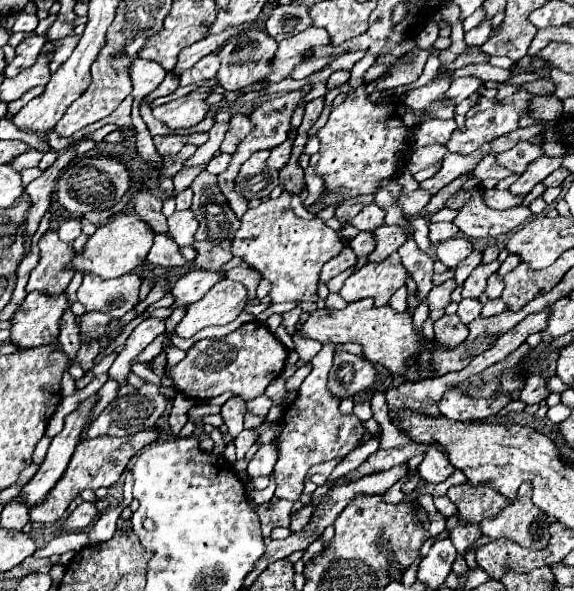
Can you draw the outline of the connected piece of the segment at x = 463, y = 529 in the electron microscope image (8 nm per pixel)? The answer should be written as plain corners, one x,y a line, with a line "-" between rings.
459,516
447,518
447,528
451,530
451,542
457,548
459,556
465,558
465,554
475,546
475,542
483,536
479,530
479,524
461,524

